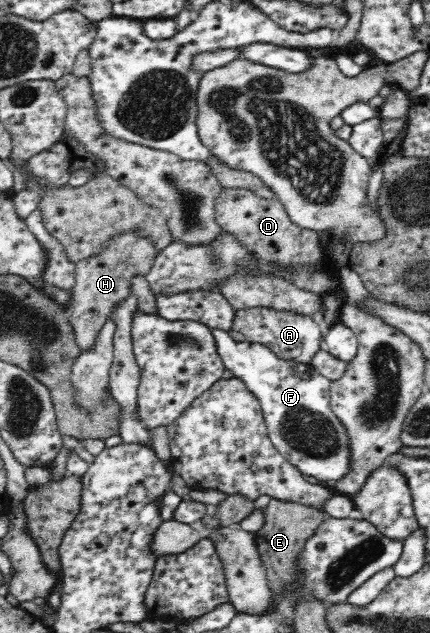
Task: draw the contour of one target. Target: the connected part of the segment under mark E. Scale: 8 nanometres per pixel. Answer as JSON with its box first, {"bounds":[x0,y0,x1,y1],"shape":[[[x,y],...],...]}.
{"bounds":[255,498,327,593],"shape":[[[271,498],[263,510],[263,527],[255,534],[255,541],[266,567],[266,578],[272,591],[279,593],[281,587],[295,577],[295,557],[301,553],[305,541],[309,539],[327,515],[321,509],[297,502],[283,502]]]}

